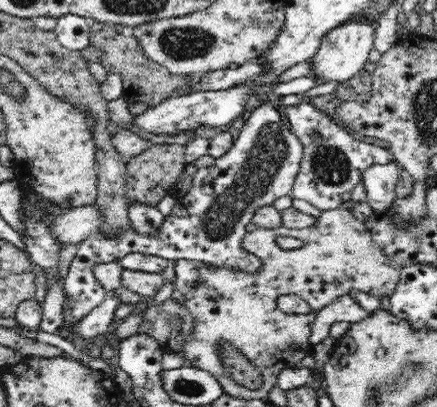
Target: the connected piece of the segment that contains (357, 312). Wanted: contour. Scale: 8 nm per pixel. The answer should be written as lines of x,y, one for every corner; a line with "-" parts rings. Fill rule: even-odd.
352,294
337,297
331,304
316,312
308,342
314,345
325,340
330,336
329,328
335,322
358,323
370,314
371,312
367,312
357,304

